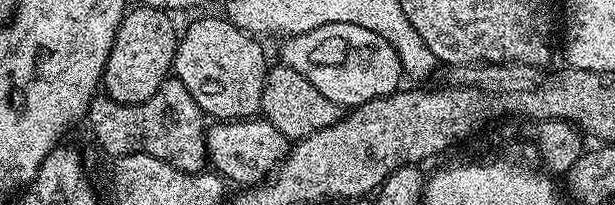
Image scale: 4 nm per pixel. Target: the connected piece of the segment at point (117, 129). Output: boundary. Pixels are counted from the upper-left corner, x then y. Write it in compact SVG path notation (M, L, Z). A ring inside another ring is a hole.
M174 75L168 76L153 96L136 105L122 105L106 95L92 97L85 121L86 124L91 124L91 133L95 136L95 141L108 153L108 158L114 159L140 153L153 155L153 159L161 159L169 163L169 167L177 167L177 171L186 173L202 173L208 168L207 131L209 125L205 120L203 108L195 102L193 95L189 95L185 83L181 83Z

